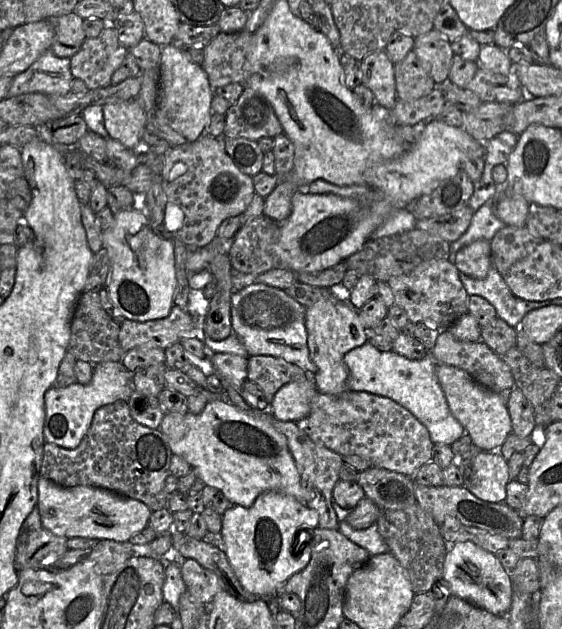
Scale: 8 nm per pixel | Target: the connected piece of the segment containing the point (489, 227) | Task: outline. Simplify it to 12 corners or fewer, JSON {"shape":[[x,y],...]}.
{"shape":[[487,202],[473,215],[468,230],[450,243],[450,261],[477,240],[491,241],[506,225]]}

